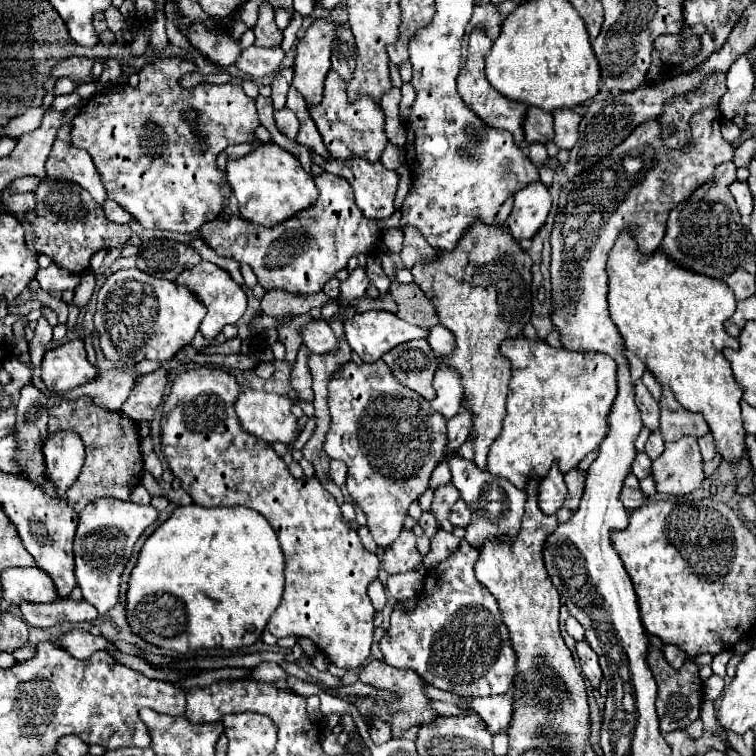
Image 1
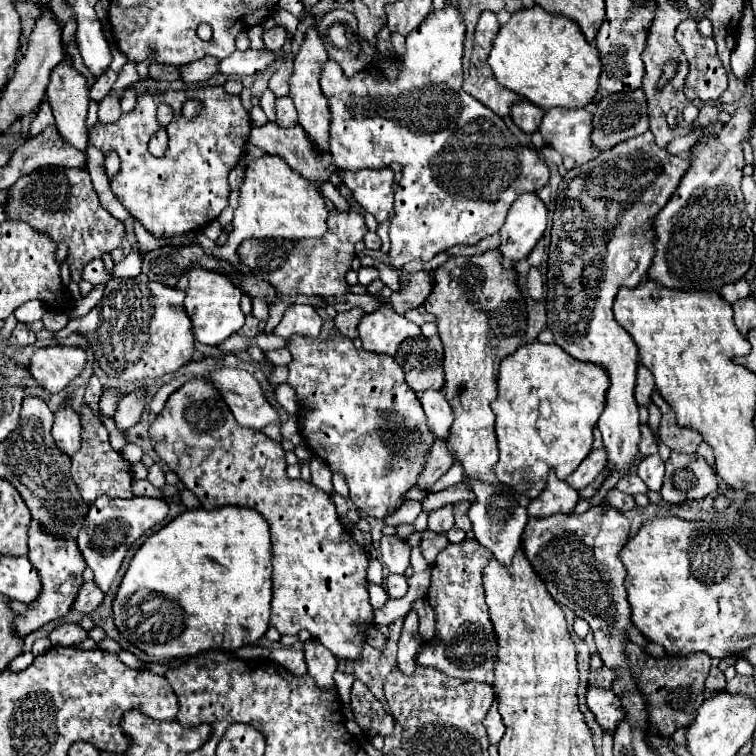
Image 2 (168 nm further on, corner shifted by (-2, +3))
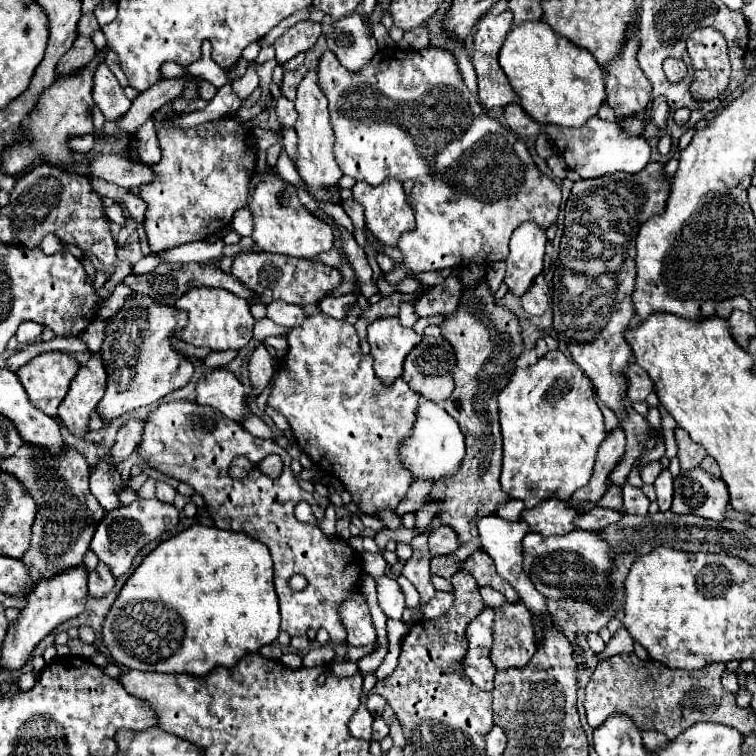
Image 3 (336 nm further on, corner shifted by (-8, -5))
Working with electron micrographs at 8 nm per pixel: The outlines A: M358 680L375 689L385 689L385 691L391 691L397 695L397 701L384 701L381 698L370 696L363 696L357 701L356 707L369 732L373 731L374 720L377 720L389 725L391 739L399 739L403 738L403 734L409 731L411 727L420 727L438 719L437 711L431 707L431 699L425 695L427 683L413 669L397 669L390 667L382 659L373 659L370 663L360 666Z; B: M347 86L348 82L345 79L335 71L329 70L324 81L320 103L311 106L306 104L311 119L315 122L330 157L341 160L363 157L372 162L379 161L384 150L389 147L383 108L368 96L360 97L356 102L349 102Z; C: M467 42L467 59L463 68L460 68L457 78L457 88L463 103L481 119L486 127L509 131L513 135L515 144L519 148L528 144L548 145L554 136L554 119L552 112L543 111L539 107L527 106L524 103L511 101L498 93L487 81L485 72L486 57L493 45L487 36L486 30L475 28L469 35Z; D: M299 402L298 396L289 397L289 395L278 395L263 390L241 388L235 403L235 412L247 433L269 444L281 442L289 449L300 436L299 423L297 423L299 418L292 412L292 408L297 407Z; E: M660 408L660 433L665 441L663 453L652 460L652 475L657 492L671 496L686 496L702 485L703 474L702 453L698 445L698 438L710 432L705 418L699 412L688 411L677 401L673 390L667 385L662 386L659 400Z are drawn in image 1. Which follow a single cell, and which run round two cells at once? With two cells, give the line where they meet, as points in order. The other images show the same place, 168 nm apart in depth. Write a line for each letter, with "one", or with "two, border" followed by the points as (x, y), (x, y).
A: one
B: one
C: two, border (529, 106), (524, 114), (522, 123), (526, 144)
D: one
E: two, border (697, 438), (684, 434), (676, 440), (665, 442)

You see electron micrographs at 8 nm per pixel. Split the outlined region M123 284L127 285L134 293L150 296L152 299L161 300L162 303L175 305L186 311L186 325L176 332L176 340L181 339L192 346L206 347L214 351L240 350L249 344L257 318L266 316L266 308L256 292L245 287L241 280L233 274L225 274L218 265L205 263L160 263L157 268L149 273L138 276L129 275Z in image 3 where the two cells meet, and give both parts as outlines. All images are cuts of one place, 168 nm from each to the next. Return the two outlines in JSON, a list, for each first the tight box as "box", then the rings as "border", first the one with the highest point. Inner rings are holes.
[{"box":[122,263,267,318],"border":[[[160,263],[155,270],[149,271],[149,273],[138,276],[129,275],[124,279],[122,283],[127,285],[134,293],[142,293],[142,295],[150,296],[152,299],[158,299],[162,303],[170,305],[175,305],[177,300],[191,288],[224,288],[224,290],[228,290],[238,298],[244,298],[249,304],[253,317],[262,318],[266,316],[267,305],[262,302],[260,296],[248,287],[245,287],[245,284],[242,284],[241,280],[235,278],[233,274],[225,274],[218,265],[205,263]]]},{"box":[175,287,256,351],"border":[[[196,287],[189,289],[175,303],[186,311],[186,325],[176,332],[176,340],[181,339],[192,346],[206,347],[214,351],[240,350],[252,339],[256,317],[251,315],[248,302],[238,298],[224,288]]]}]

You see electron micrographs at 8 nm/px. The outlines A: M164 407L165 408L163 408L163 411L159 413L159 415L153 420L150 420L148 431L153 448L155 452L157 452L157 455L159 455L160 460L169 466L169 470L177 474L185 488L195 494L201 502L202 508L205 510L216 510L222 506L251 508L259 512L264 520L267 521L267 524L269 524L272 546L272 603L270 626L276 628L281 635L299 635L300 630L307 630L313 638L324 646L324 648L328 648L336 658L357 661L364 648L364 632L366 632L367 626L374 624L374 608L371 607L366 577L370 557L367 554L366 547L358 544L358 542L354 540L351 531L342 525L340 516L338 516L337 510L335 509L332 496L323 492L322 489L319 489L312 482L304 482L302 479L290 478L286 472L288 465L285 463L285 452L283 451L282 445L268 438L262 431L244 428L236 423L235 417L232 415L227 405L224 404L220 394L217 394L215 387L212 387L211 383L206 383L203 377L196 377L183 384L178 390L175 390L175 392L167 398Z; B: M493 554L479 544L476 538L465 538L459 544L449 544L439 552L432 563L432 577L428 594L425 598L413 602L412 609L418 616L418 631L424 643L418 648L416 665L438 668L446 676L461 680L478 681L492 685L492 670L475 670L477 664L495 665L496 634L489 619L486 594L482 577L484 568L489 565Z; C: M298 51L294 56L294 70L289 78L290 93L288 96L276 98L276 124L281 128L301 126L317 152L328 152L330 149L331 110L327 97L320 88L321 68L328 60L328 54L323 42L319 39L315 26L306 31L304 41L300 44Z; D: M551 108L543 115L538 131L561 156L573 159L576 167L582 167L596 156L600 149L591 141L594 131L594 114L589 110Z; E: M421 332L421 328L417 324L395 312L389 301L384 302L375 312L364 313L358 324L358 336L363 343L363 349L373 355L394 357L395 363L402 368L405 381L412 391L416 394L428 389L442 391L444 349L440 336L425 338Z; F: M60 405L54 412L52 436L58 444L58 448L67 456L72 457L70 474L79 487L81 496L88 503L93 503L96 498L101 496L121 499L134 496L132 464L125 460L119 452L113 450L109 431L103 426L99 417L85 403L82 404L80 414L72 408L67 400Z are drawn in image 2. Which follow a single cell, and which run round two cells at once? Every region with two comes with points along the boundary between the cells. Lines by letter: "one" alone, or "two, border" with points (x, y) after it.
A: one
B: two, border (424, 598), (433, 608), (435, 616), (435, 636), (431, 641), (424, 643)
C: two, border (288, 95), (294, 106), (296, 124)
D: one
E: two, border (420, 335), (409, 336), (398, 347), (395, 356)
F: two, border (80, 414), (80, 443), (72, 456)

